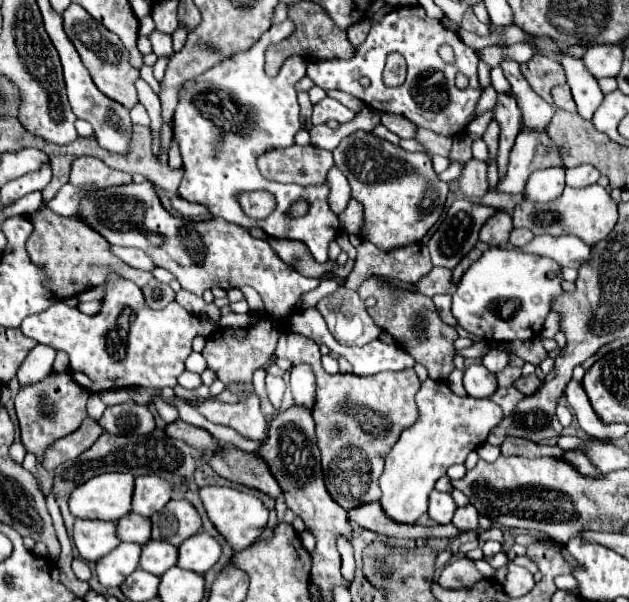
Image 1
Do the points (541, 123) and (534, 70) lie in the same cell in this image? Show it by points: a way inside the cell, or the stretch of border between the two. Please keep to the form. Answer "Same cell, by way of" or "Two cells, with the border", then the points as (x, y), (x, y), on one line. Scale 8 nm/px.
Two cells, with the border (520, 64), (521, 73), (525, 76), (526, 82), (529, 83), (531, 89), (535, 93), (537, 93), (537, 95), (540, 95), (545, 101), (551, 101)

